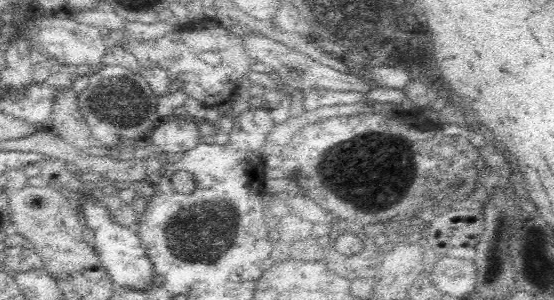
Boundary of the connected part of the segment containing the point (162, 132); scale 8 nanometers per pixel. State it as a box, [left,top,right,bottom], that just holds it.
[147,118,202,158]

